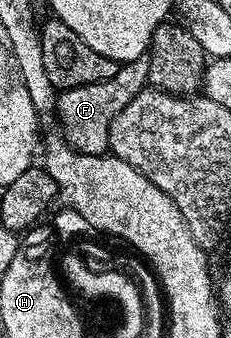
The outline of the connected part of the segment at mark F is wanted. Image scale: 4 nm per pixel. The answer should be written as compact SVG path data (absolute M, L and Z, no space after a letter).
M147 57L139 58L133 62L125 62L117 69L116 74L110 80L98 84L86 84L78 88L59 91L56 100L55 117L60 117L62 137L73 150L83 154L107 155L110 147L110 124L138 92L142 92L148 86L148 73L150 64Z

